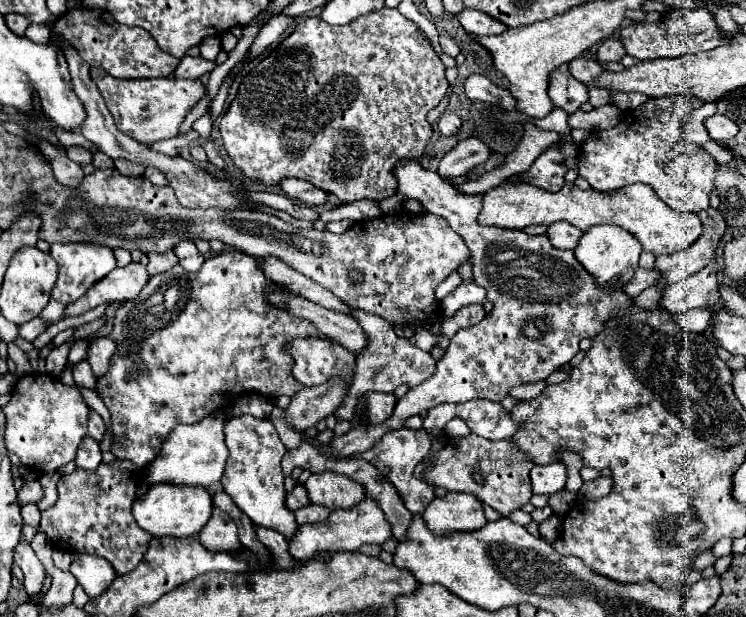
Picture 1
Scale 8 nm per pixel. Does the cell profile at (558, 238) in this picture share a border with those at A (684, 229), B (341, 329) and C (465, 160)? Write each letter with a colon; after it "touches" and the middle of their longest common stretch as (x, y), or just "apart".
A: touches (569, 223)
B: apart
C: apart

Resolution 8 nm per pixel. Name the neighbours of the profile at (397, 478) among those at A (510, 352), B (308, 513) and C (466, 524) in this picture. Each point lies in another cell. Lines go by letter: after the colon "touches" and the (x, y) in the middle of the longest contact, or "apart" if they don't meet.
A: touches (379, 439)
B: apart
C: touches (427, 504)

